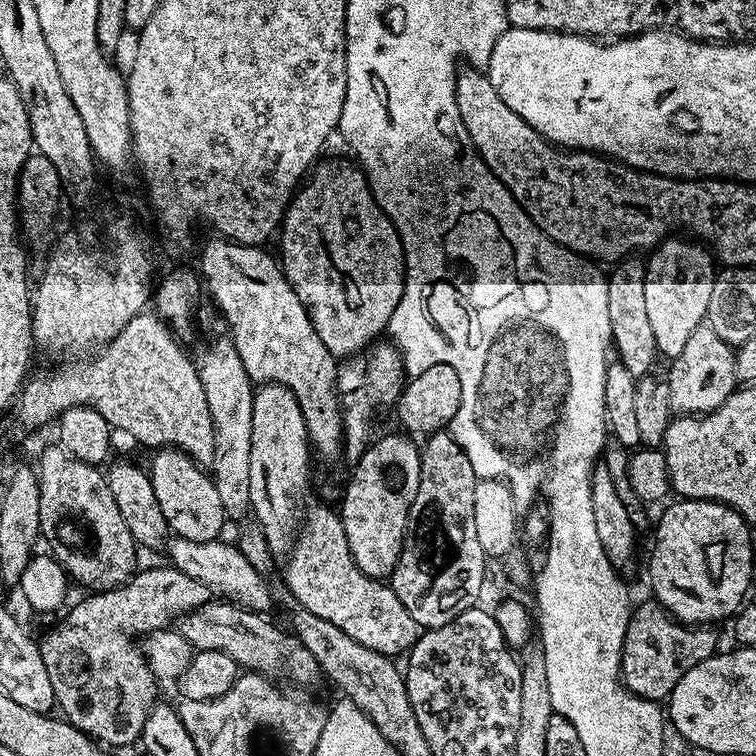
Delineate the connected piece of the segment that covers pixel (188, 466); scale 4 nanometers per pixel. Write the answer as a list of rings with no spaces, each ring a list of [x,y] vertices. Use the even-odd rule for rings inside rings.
[[[162,448],[151,453],[152,465],[146,471],[154,488],[154,498],[158,498],[158,507],[162,510],[162,518],[166,518],[168,530],[172,536],[190,538],[190,542],[210,542],[221,535],[220,527],[226,523],[222,510],[222,501],[218,498],[218,490],[214,490],[211,475],[203,467],[193,463],[184,452],[176,448]]]

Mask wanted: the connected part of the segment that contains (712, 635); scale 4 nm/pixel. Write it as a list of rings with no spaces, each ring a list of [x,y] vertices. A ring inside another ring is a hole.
[[[652,598],[637,608],[635,605],[628,617],[624,652],[620,655],[620,674],[624,687],[641,696],[645,702],[667,701],[674,686],[682,682],[682,677],[688,671],[694,670],[698,662],[706,662],[706,658],[716,655],[716,630],[712,626],[681,624]]]

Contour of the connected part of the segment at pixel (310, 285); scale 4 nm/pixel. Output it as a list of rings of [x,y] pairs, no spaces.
[[[326,160],[315,165],[314,171],[311,173],[312,181],[305,188],[303,185],[293,195],[288,207],[284,209],[282,227],[278,232],[278,237],[280,236],[278,260],[284,269],[284,277],[291,282],[294,294],[298,294],[318,338],[322,338],[322,346],[326,346],[326,350],[330,350],[330,354],[334,357],[347,358],[363,352],[379,337],[376,336],[379,332],[383,333],[387,329],[404,289],[404,247],[400,241],[398,230],[392,225],[392,220],[380,209],[380,203],[373,198],[372,189],[368,186],[368,177],[364,175],[363,171],[355,163],[352,165],[343,164],[340,160]]]

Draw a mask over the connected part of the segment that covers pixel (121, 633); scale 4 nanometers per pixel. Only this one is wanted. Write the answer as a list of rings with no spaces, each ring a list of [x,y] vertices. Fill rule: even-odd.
[[[141,567],[119,588],[85,595],[88,596],[85,600],[78,601],[64,620],[38,640],[46,674],[50,674],[50,686],[54,686],[55,707],[64,711],[63,719],[113,749],[139,741],[142,726],[158,700],[158,682],[132,636],[143,638],[149,632],[167,629],[172,619],[173,623],[210,599],[202,582],[186,578],[177,568],[163,567]]]

